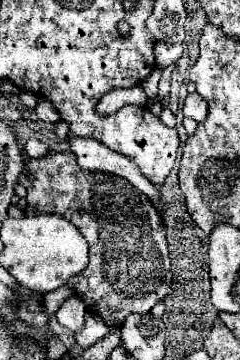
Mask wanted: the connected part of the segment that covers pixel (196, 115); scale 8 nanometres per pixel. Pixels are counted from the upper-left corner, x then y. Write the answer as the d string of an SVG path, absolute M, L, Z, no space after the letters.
M199 93L187 95L187 99L185 99L185 107L183 107L183 113L185 113L185 117L195 119L197 123L205 121L205 117L207 117L207 105L205 105L205 101L199 97Z

